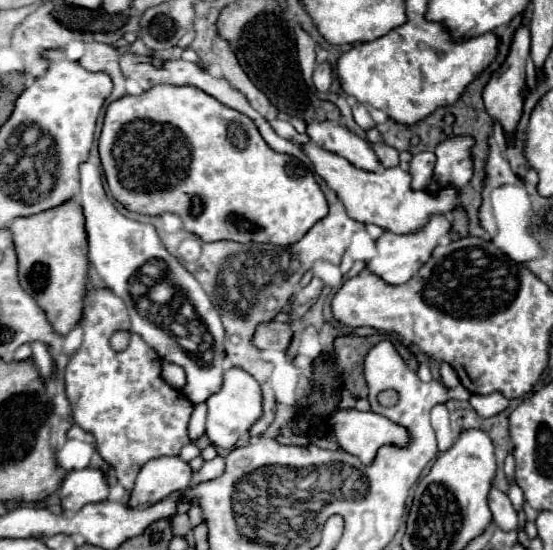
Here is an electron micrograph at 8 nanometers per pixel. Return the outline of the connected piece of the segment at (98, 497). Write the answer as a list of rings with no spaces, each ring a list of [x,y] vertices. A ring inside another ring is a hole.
[[[83,468],[83,470],[67,472],[57,494],[63,510],[77,512],[81,506],[89,502],[107,500],[109,488],[105,484],[105,478],[101,476],[101,470]]]

